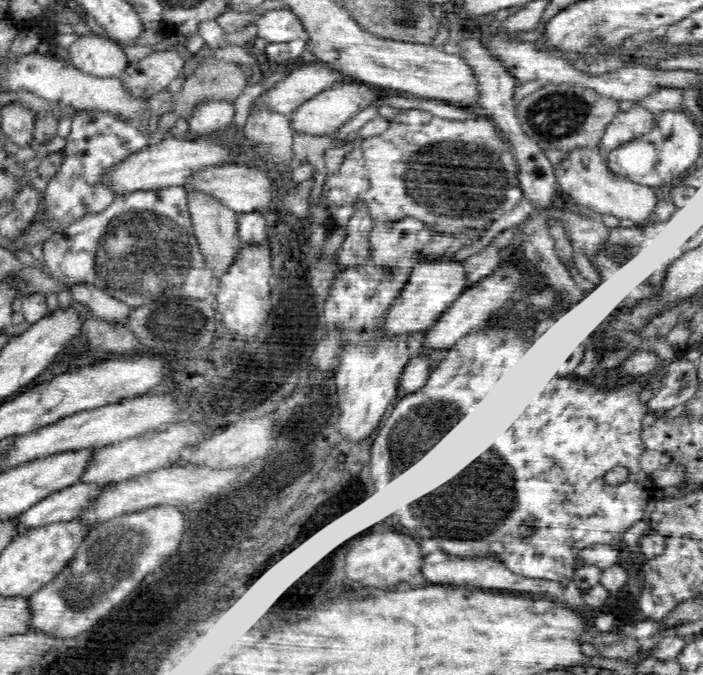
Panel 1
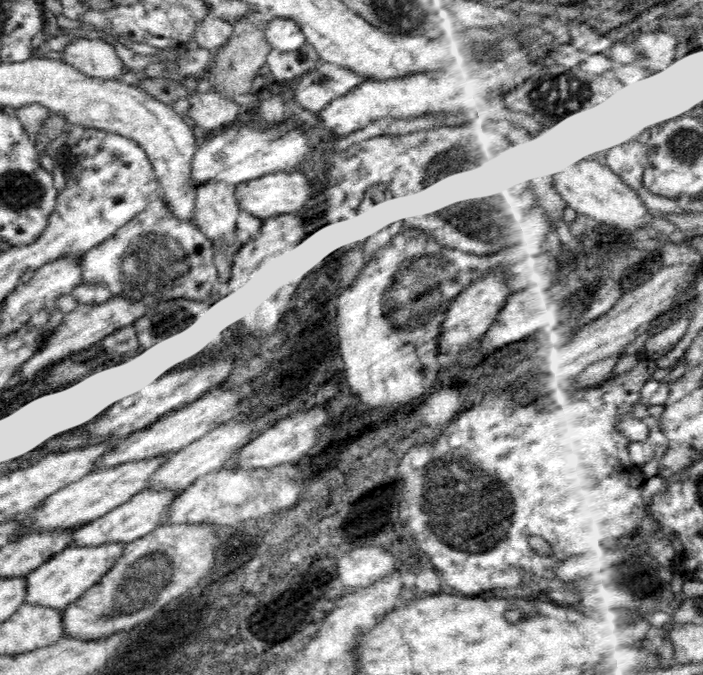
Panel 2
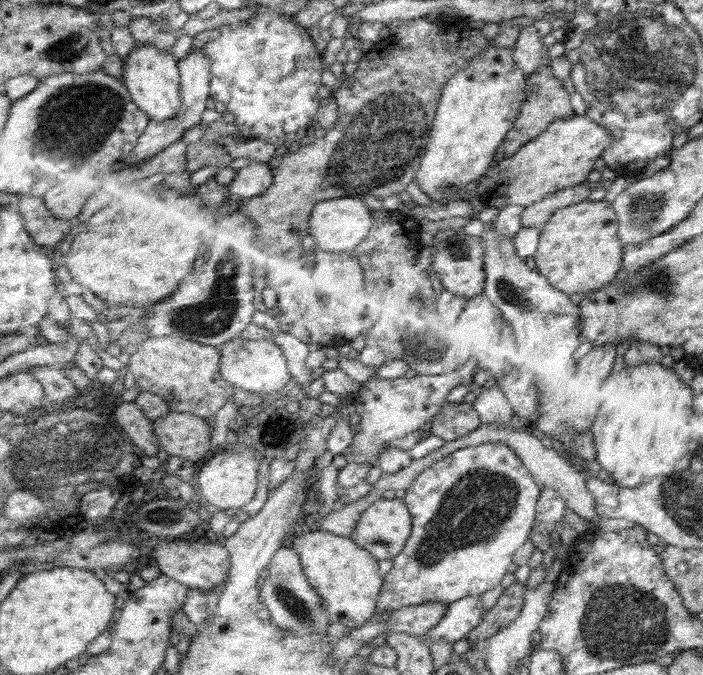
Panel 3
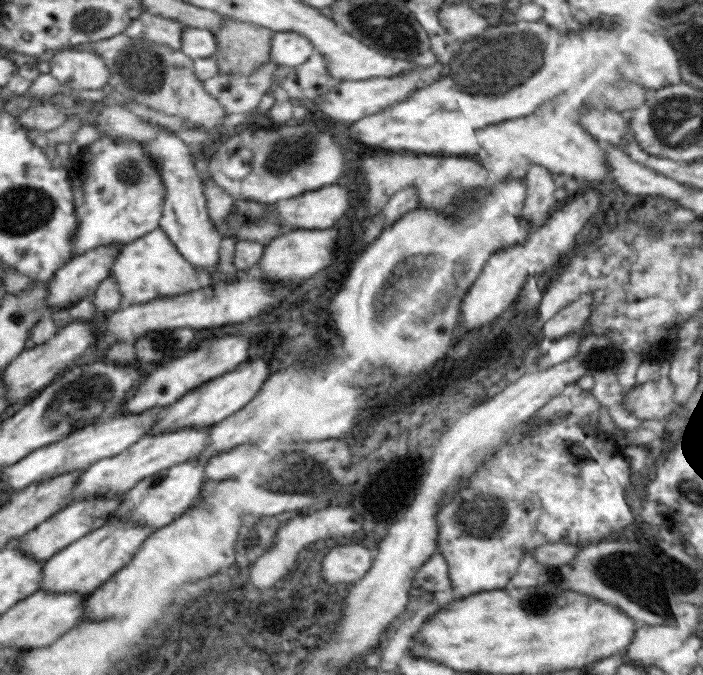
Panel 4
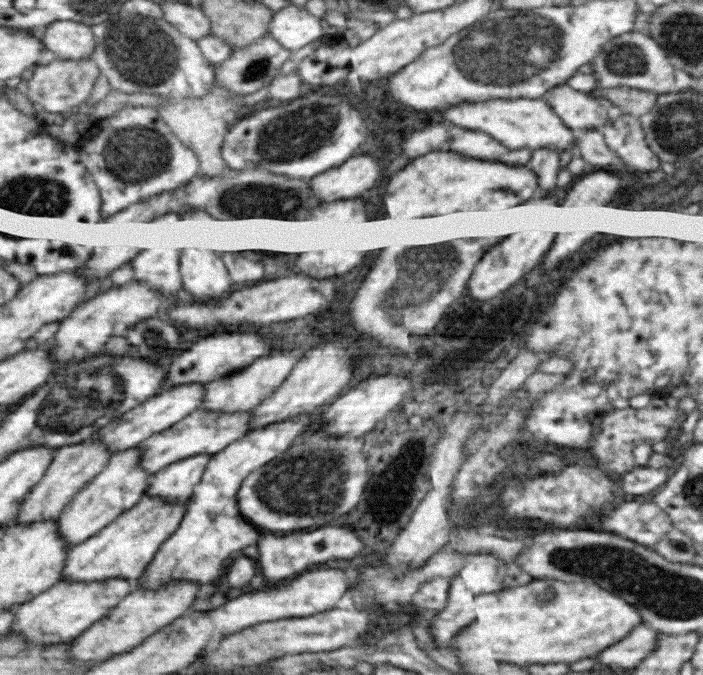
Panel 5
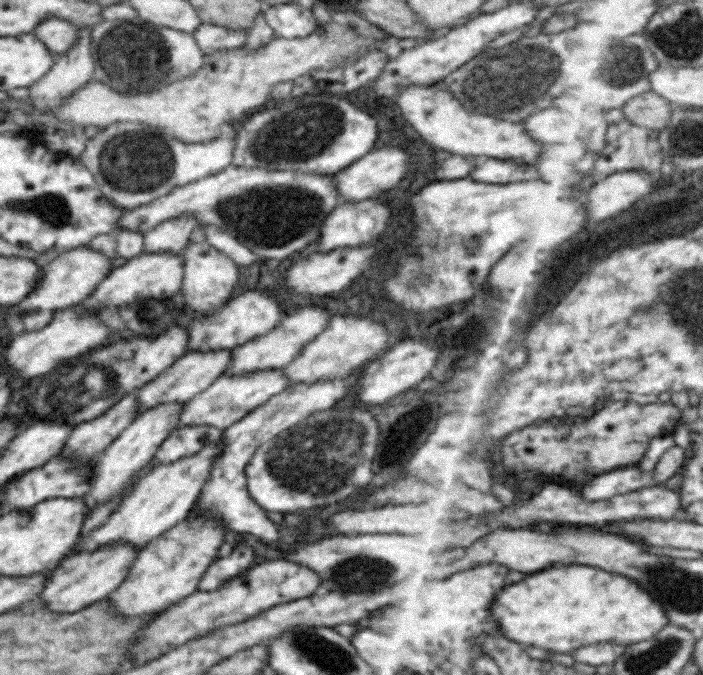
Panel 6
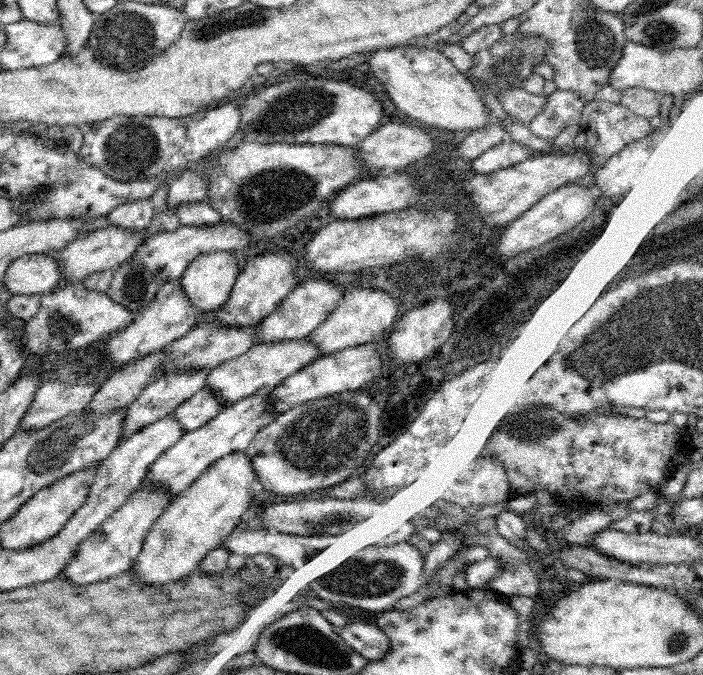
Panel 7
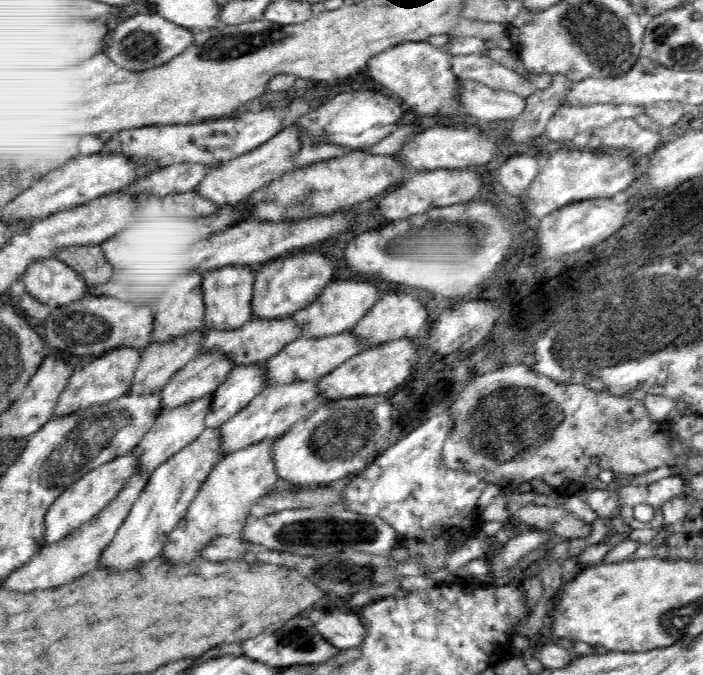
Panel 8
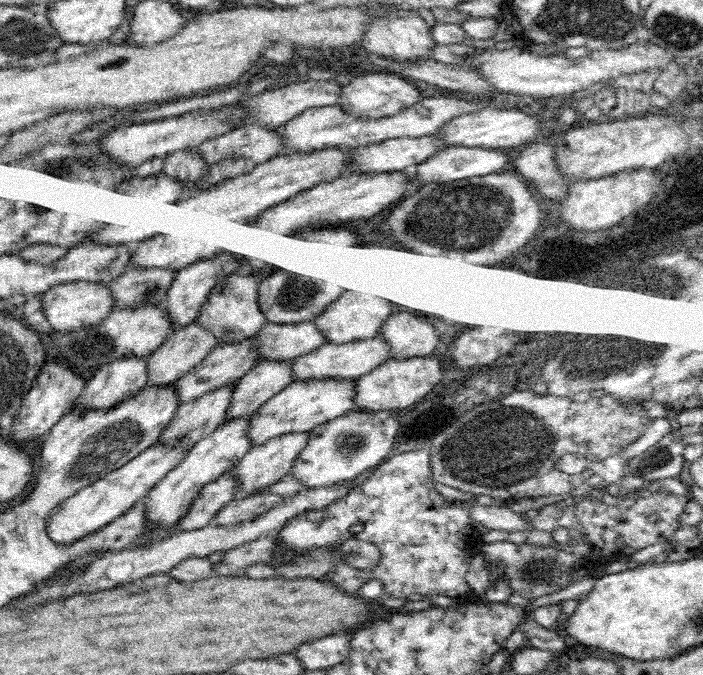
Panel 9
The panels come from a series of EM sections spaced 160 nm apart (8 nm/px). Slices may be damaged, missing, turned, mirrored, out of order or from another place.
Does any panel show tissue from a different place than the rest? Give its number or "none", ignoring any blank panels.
3

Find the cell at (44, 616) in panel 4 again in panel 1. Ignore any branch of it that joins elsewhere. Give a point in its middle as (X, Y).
(0, 617)

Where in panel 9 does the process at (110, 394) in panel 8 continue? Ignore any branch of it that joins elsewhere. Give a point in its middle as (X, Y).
(111, 385)

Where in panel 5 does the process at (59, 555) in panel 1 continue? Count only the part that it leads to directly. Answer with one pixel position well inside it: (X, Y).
(123, 550)

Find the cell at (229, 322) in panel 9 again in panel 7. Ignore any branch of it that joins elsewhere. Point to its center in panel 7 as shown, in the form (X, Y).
(208, 281)

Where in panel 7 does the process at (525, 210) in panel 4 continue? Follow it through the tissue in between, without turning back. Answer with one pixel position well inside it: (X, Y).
(562, 110)

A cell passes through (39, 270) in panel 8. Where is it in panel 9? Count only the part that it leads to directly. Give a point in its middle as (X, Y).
(74, 306)

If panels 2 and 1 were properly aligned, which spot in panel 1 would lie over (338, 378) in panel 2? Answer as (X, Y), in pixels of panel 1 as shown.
(324, 356)

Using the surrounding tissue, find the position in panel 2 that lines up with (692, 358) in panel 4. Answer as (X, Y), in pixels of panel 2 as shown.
(697, 378)

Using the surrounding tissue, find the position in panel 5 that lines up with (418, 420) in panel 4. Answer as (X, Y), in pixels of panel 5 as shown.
(411, 431)

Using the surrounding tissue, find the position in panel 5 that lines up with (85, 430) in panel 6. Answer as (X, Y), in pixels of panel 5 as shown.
(89, 442)

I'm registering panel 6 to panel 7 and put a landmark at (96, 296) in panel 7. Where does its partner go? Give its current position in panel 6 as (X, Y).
(101, 308)

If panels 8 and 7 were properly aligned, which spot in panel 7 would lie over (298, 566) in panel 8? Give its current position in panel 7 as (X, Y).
(294, 562)

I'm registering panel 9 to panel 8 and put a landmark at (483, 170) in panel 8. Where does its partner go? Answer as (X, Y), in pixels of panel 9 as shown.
(487, 152)

